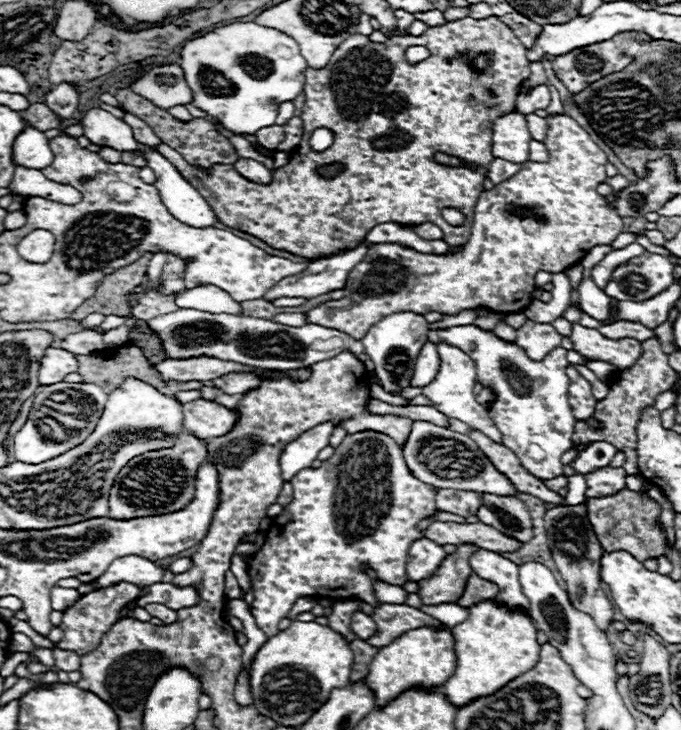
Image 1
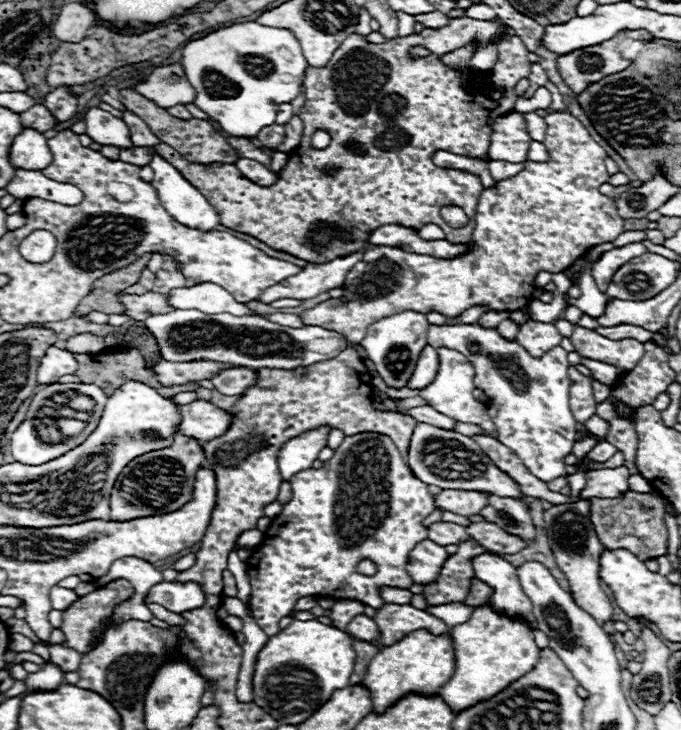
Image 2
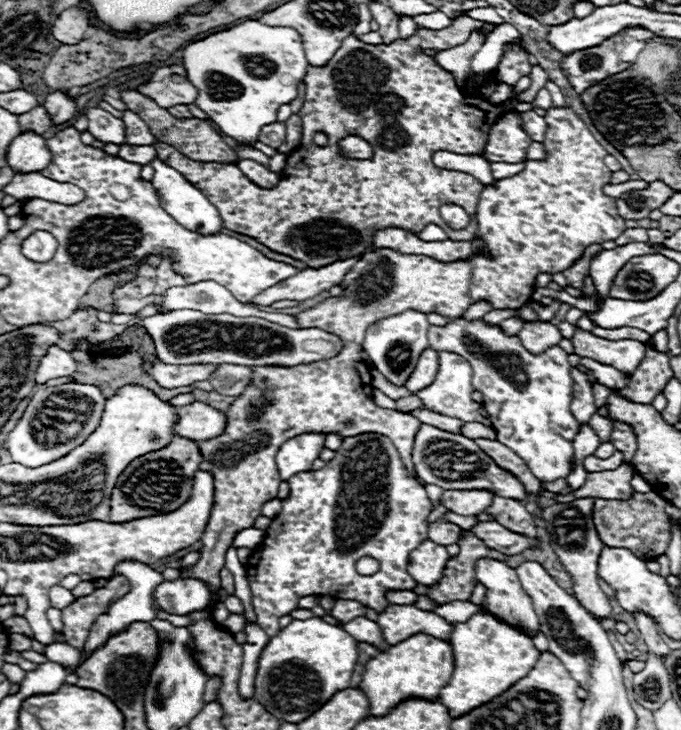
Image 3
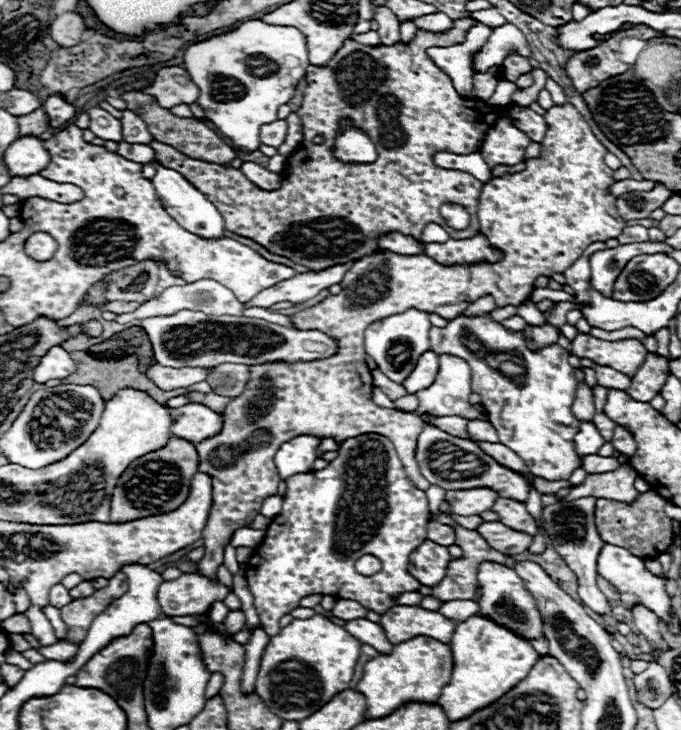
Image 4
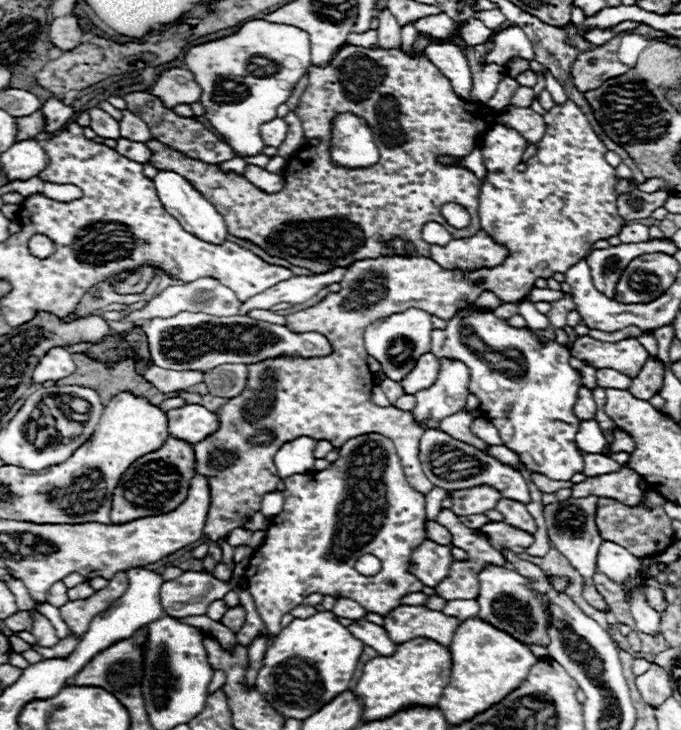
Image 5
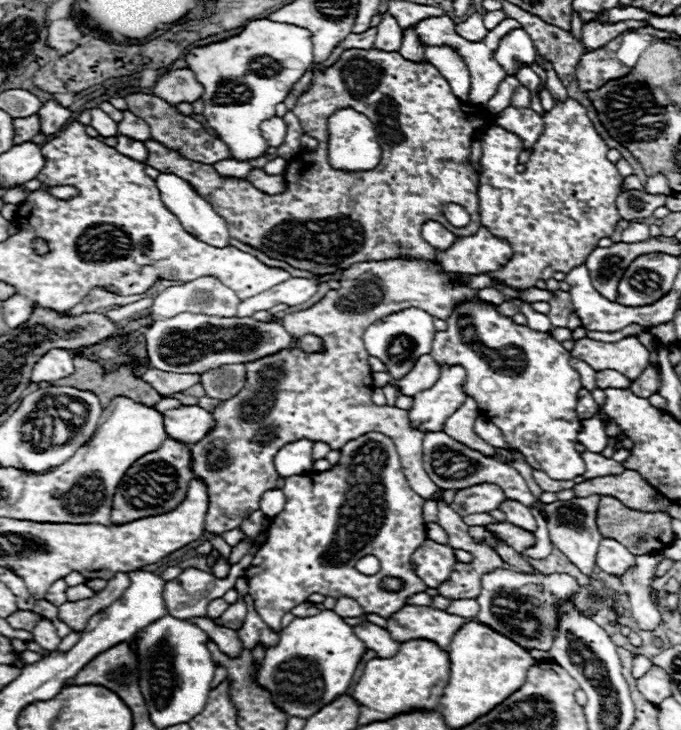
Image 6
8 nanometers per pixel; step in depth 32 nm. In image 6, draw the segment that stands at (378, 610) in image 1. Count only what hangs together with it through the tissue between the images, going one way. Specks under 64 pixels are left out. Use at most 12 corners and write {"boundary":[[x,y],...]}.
{"boundary":[[404,606],[386,622],[396,642],[428,638],[446,650],[466,618]]}

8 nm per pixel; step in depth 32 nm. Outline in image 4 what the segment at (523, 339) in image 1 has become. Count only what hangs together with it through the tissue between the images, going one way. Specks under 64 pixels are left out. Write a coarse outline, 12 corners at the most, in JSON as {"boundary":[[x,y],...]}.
{"boundary":[[526,324],[524,340],[528,348],[540,350],[556,344],[560,336],[552,324]]}

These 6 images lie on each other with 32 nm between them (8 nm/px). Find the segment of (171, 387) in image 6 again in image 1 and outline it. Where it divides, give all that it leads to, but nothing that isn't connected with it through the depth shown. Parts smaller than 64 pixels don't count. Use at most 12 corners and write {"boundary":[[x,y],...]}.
{"boundary":[[194,356],[156,364],[166,380],[214,380],[235,371],[308,380],[310,368],[266,370],[238,362]]}

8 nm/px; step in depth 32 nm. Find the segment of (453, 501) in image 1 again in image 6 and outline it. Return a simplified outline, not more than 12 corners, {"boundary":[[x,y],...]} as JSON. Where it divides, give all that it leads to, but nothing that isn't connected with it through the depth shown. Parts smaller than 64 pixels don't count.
{"boundary":[[494,484],[458,490],[452,510],[460,516],[490,512],[504,500]]}

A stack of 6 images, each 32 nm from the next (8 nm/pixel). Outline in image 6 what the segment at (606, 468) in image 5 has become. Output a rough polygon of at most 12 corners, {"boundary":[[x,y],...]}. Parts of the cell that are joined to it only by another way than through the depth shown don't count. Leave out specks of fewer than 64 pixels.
{"boundary":[[584,452],[584,478],[620,474],[624,466],[602,454]]}

